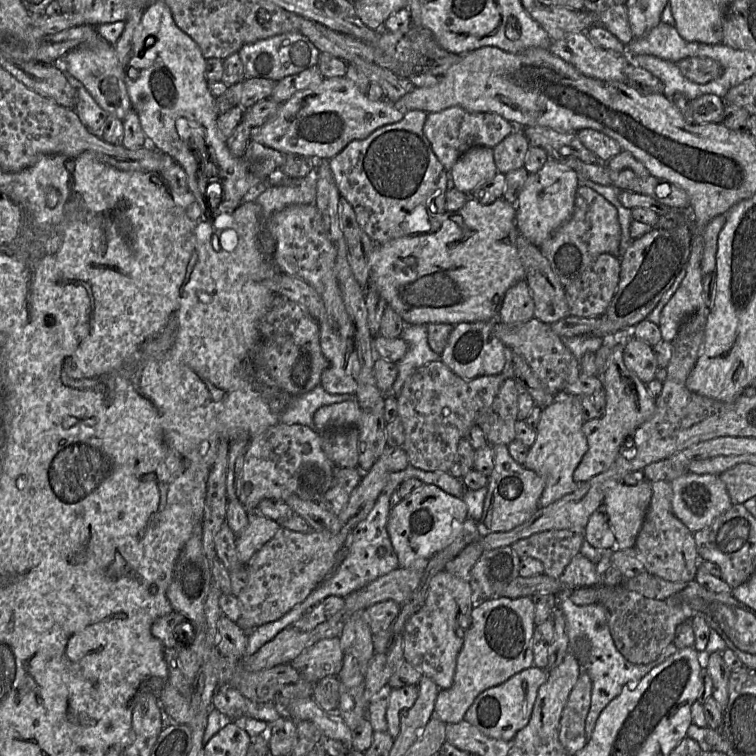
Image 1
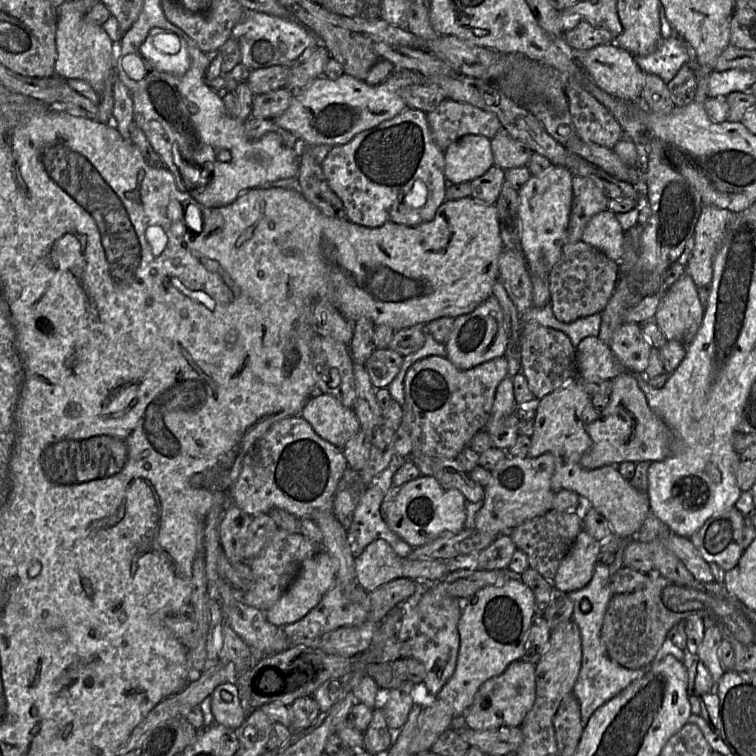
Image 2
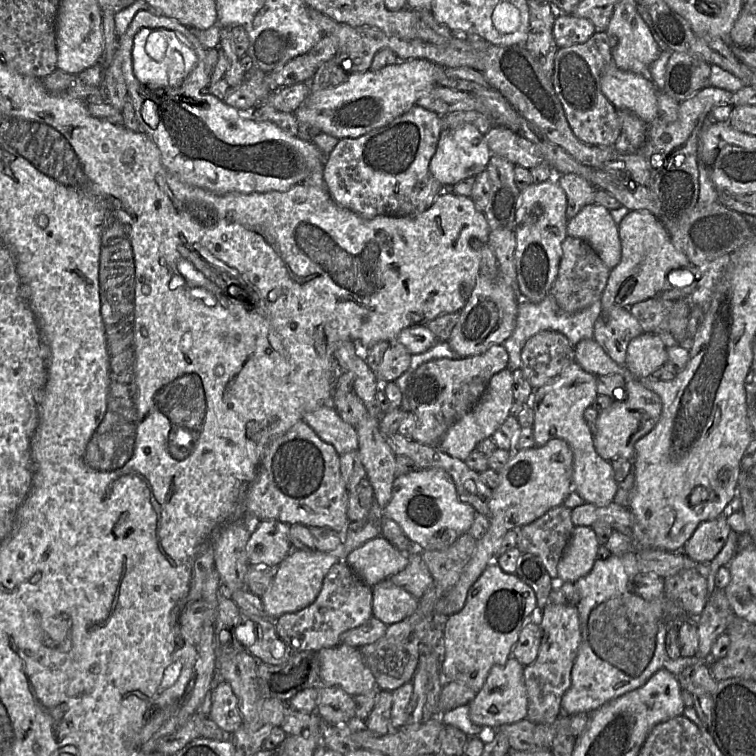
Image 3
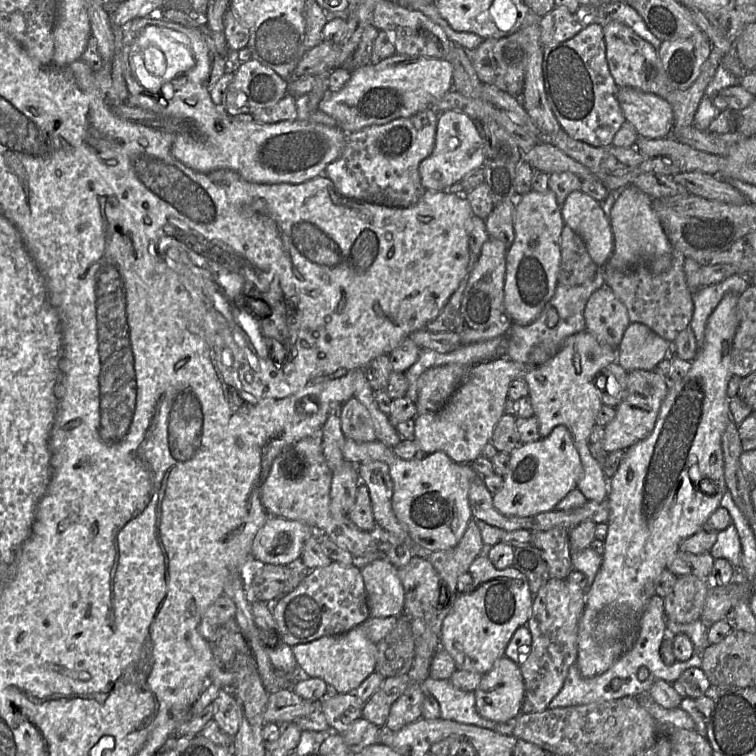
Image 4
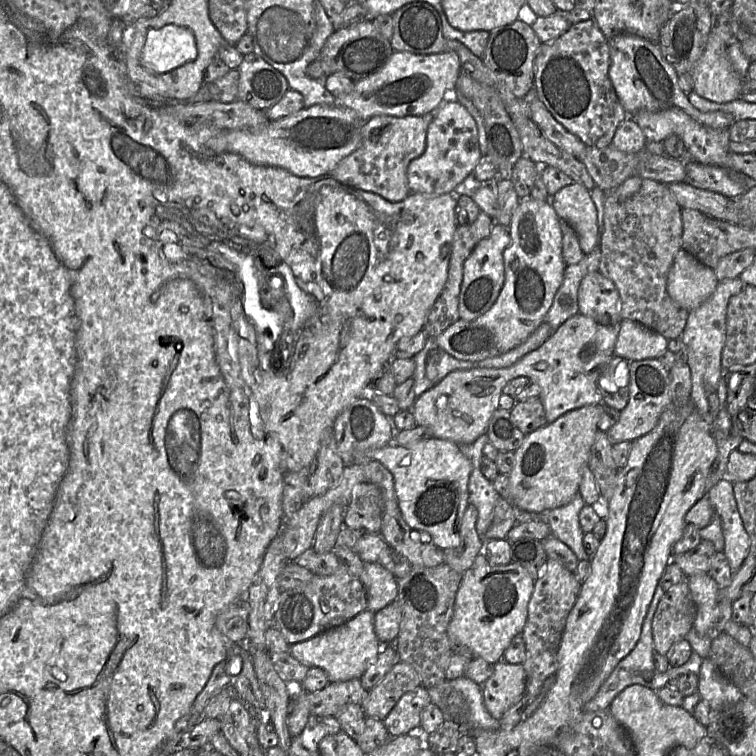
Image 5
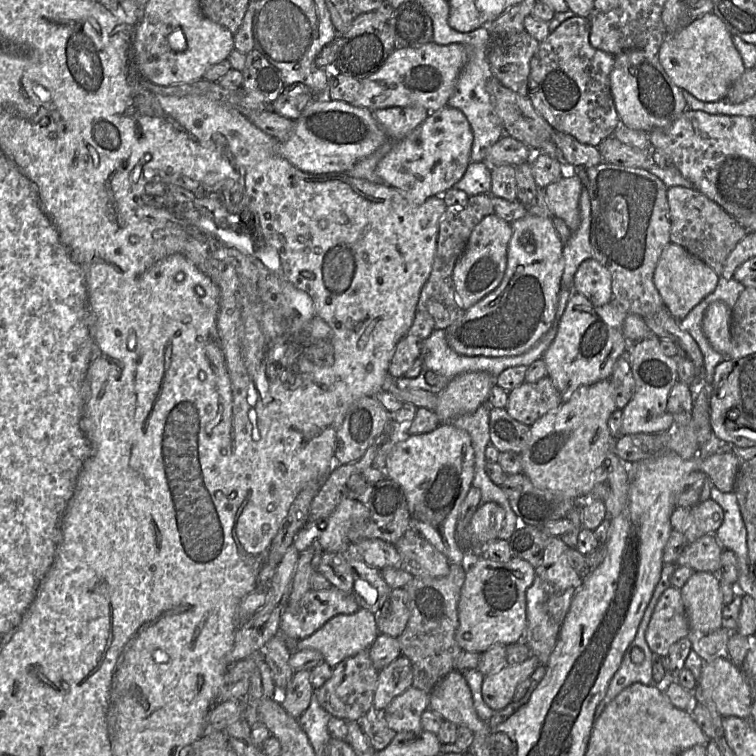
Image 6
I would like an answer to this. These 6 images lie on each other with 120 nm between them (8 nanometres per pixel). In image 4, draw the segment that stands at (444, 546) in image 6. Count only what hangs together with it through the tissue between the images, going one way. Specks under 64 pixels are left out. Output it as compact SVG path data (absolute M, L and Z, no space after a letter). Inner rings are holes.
M345 438L342 454L346 462L355 466L370 461L382 461L389 466L393 482L393 512L424 551L447 550L459 543L473 518L468 498L469 479L463 464L454 462L441 451L418 460L403 460L379 441L361 443L349 438Z

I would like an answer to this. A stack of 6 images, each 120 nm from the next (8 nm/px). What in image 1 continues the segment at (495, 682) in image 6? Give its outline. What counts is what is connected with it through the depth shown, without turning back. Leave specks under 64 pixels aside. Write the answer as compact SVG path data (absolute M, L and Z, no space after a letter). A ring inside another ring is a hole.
M536 666L522 670L504 683L480 693L467 710L464 719L488 737L513 741L517 732L528 724L538 690L546 680L547 670Z

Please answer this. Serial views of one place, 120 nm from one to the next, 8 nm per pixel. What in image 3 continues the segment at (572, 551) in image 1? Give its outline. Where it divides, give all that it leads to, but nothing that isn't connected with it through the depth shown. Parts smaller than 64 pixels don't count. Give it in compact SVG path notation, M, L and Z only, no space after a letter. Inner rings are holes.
M559 505L533 522L515 528L521 553L539 557L551 579L558 578L558 563L571 538L574 524L571 509Z

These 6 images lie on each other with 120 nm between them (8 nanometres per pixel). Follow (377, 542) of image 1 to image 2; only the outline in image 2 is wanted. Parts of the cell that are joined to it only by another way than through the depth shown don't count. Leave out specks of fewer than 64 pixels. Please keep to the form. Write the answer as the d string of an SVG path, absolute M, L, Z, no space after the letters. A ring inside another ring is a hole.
M395 455L389 466L378 476L376 476L366 492L362 495L353 516L351 526L348 528L348 534L352 542L352 551L356 557L374 540L385 540L399 557L408 557L414 548L394 533L385 523L381 515L381 504L393 486L393 476L396 471L405 463L408 458Z

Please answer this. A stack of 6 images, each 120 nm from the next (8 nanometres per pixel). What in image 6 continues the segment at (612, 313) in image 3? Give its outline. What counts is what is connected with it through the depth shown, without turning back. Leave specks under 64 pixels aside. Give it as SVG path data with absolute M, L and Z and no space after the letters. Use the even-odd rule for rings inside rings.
M590 258L584 260L574 275L574 292L583 295L594 306L602 306L613 299L609 271Z

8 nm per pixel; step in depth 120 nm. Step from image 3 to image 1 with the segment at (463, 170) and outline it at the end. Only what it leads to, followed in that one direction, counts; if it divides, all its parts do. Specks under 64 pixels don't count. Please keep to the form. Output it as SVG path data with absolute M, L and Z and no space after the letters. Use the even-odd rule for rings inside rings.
M475 146L461 155L449 175L456 189L470 194L477 186L492 179L497 172L493 148Z

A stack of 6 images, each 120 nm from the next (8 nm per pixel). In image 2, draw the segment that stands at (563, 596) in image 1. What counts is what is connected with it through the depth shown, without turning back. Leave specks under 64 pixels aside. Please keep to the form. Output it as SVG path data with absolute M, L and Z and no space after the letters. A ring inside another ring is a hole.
M619 539L621 545L615 553L615 559L611 565L605 565L602 562L598 563L596 572L590 582L579 590L568 592L568 597L574 604L573 621L578 626L581 634L582 657L581 667L572 693L577 697L581 710L581 723L583 728L587 725L592 714L606 702L617 696L625 690L634 681L642 678L653 667L658 665L665 657L673 656L677 660L684 662L686 658L685 651L680 650L672 644L670 639L666 638L661 648L659 649L654 660L640 670L628 670L620 665L615 664L609 657L606 648L601 640L601 628L605 612L613 597L609 581L613 574L624 567L623 553L625 543Z

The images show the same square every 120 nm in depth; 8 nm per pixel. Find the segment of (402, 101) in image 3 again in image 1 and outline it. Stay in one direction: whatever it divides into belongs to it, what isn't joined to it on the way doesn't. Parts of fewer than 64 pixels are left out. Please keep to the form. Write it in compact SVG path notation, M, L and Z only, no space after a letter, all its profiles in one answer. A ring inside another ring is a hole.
M322 78L320 83L296 92L290 99L280 104L277 112L260 127L252 128L250 141L258 142L282 154L297 154L308 158L329 161L340 153L351 141L366 139L378 128L399 122L406 113L399 111L386 98L372 101L362 93L356 84L347 78Z

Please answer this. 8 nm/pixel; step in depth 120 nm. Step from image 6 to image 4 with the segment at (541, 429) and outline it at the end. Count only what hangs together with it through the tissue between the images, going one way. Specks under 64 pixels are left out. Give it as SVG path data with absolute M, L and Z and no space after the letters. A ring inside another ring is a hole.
M564 425L556 426L545 438L535 442L519 444L510 454L510 464L507 473L502 476L503 485L493 494L493 505L504 516L530 517L540 513L550 512L573 489L582 475L582 465L570 431Z

